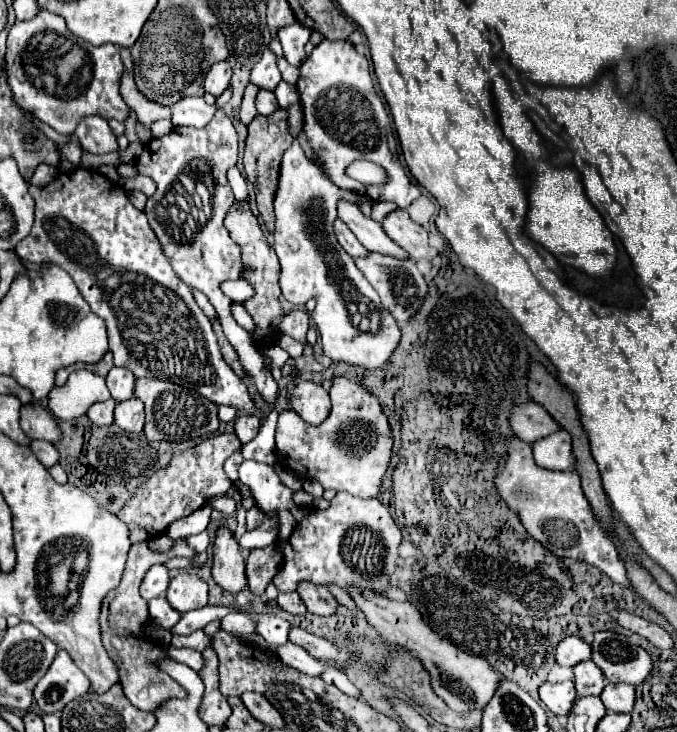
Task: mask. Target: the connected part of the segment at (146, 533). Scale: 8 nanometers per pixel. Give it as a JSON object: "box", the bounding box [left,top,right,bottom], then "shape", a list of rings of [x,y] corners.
{"box":[118,433,240,542],"shape":[[[235,433],[216,434],[206,438],[202,444],[198,444],[182,454],[176,454],[168,468],[158,470],[152,474],[152,478],[134,492],[134,496],[128,500],[128,504],[118,512],[118,518],[128,526],[130,540],[142,542],[150,540],[156,534],[162,534],[174,520],[184,518],[204,506],[212,496],[226,494],[232,486],[224,472],[224,460],[240,450],[240,440]]]}

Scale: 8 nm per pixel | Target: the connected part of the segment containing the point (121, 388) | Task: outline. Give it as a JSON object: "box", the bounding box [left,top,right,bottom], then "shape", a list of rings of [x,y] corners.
{"box":[106,368,134,402],"shape":[[[112,368],[106,376],[106,384],[108,384],[108,390],[112,394],[112,398],[116,402],[122,402],[122,400],[128,400],[132,398],[134,394],[134,374],[126,368]]]}

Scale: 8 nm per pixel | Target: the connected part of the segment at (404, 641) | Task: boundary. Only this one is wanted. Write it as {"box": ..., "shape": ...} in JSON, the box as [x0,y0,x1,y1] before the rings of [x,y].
{"box":[346,586,504,712],"shape":[[[358,586],[346,588],[346,592],[356,602],[358,610],[364,612],[366,620],[378,630],[378,634],[386,642],[398,644],[398,646],[410,650],[412,654],[416,654],[422,660],[424,668],[430,672],[434,692],[452,710],[468,712],[468,710],[474,710],[474,708],[484,708],[490,702],[490,698],[498,690],[504,676],[500,672],[496,672],[490,664],[486,664],[482,658],[470,656],[470,654],[458,650],[456,646],[452,646],[448,640],[434,634],[424,624],[424,620],[420,618],[420,612],[410,602],[396,602],[382,592],[374,592],[374,590],[368,590],[368,588],[366,588],[366,592],[358,592]]]}

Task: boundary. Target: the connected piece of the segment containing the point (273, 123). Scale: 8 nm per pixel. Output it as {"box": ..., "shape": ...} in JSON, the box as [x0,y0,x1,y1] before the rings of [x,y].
{"box":[244,108,294,232],"shape":[[[278,108],[274,114],[270,116],[262,116],[258,114],[250,124],[248,124],[248,138],[246,138],[246,146],[244,146],[244,170],[246,170],[246,178],[252,182],[254,192],[256,192],[256,204],[258,210],[262,214],[262,220],[266,224],[266,228],[272,232],[274,230],[274,210],[272,210],[272,198],[276,192],[276,180],[278,180],[278,166],[282,160],[282,154],[290,148],[290,144],[294,142],[290,130],[288,130],[288,112]]]}

